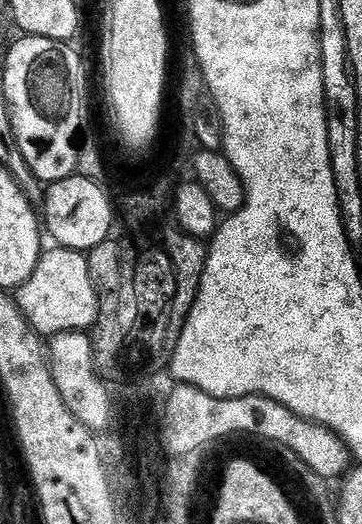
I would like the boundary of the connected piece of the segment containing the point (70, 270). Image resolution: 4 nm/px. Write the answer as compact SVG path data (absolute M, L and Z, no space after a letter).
M77 252L70 253L68 257L69 266L52 266L48 260L42 261L35 273L16 291L16 304L34 331L76 331L78 327L94 325L97 300L88 275L88 260Z

